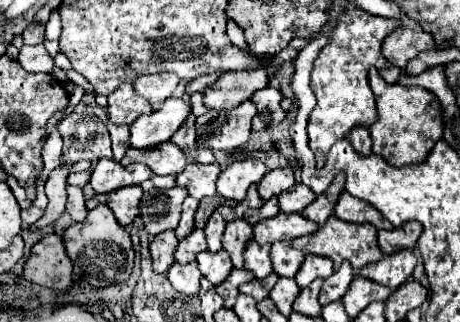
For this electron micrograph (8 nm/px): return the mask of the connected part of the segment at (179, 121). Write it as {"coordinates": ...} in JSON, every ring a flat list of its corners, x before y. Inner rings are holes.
{"coordinates":[[169,97,161,103,161,109,153,111,151,115,141,115,131,125,131,147,147,149,169,141,171,135,185,123,191,115,191,105,185,103,181,97]]}

